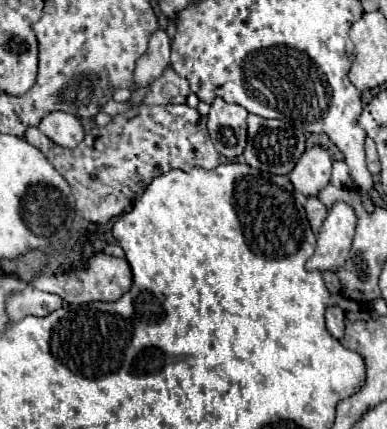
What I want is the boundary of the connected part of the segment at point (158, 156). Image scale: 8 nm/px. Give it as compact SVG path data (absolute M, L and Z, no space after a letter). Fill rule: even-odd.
M141 105L139 109L129 109L125 113L115 115L105 127L93 127L75 149L63 149L55 145L37 127L29 127L25 139L31 145L35 145L47 157L47 161L51 161L51 165L65 177L75 197L75 209L83 215L85 221L91 223L107 223L111 217L129 211L135 199L139 199L145 193L147 185L155 177L171 169L183 169L183 171L193 167L215 169L219 165L219 153L213 147L207 133L207 119L189 105L161 105L161 107Z

